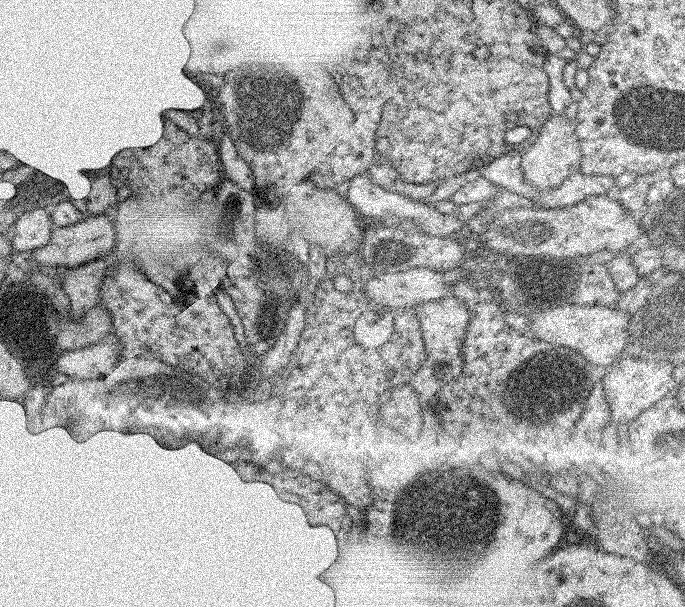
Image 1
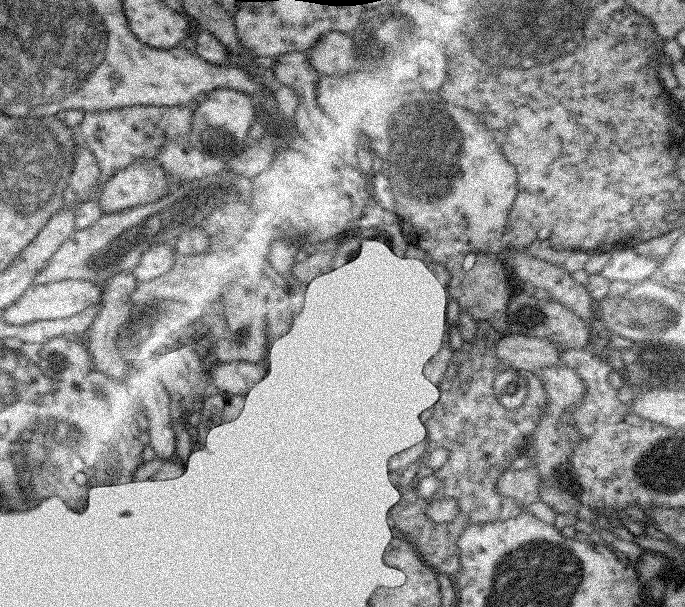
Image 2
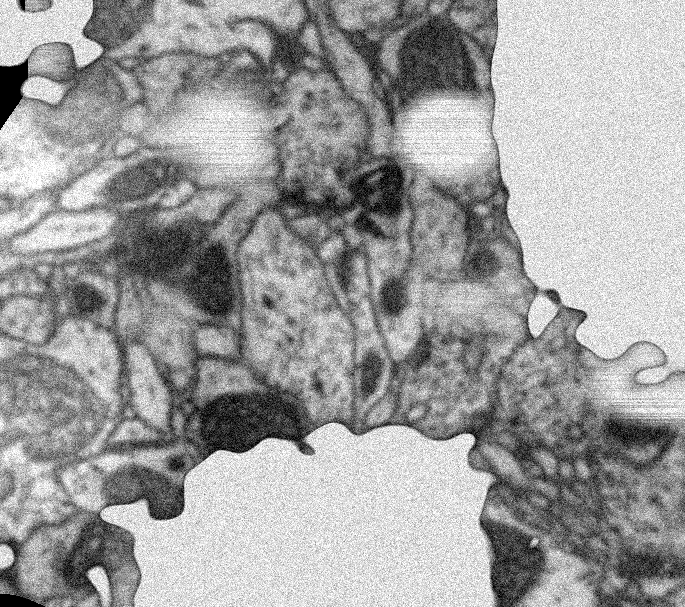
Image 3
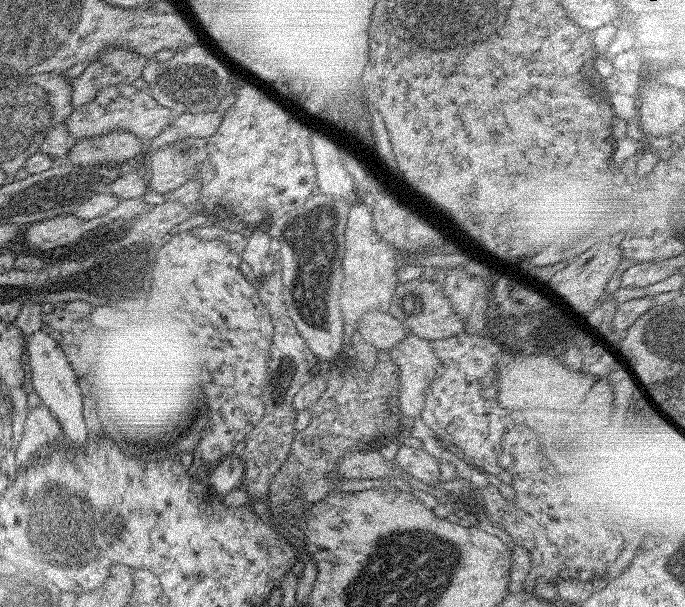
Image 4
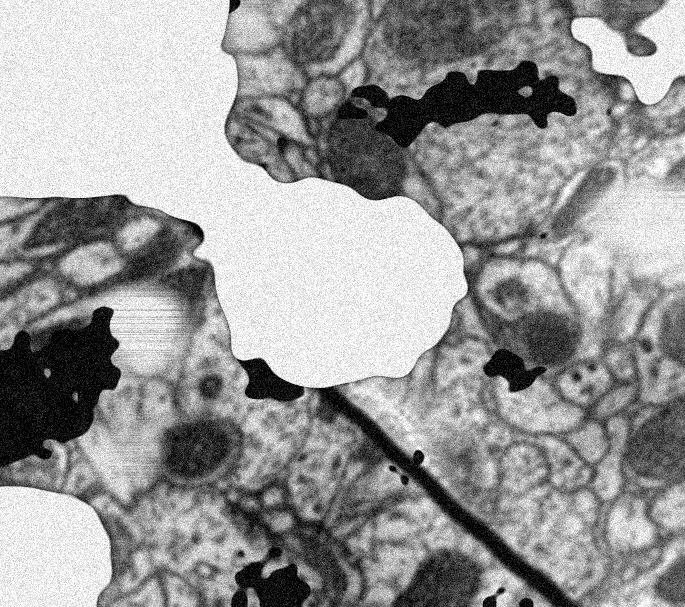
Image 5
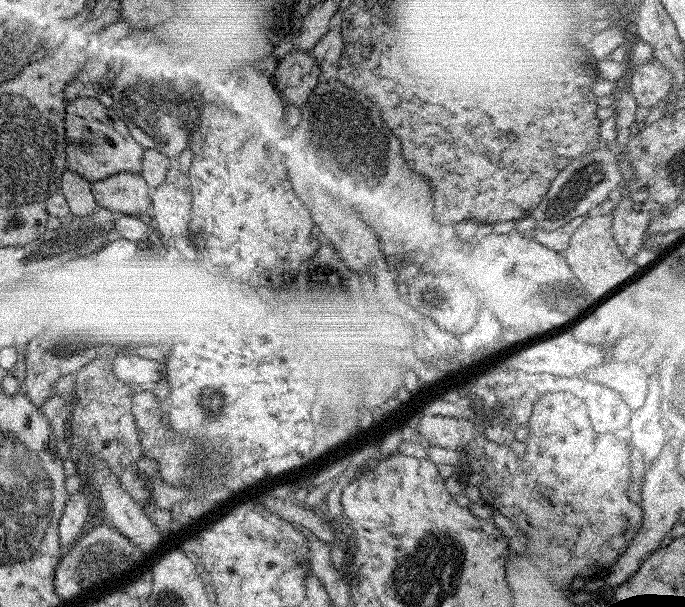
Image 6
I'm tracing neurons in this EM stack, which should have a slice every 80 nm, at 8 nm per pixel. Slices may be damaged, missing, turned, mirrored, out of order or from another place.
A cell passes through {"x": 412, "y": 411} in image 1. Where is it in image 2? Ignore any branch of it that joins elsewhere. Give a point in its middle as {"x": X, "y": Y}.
{"x": 523, "y": 486}

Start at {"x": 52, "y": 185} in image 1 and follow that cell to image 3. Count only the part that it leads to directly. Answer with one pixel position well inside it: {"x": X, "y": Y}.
{"x": 138, "y": 181}

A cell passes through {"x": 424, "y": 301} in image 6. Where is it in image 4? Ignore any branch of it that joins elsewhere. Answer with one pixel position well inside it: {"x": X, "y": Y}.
{"x": 418, "y": 304}

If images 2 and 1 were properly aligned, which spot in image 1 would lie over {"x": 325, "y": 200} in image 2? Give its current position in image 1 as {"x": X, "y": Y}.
{"x": 174, "y": 178}

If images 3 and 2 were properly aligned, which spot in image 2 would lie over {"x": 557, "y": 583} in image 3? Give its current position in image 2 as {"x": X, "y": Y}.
{"x": 588, "y": 590}

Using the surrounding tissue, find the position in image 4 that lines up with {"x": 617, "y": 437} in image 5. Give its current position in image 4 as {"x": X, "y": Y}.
{"x": 616, "y": 402}

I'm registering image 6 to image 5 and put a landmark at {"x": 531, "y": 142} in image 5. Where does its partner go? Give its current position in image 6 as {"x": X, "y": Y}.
{"x": 524, "y": 121}

